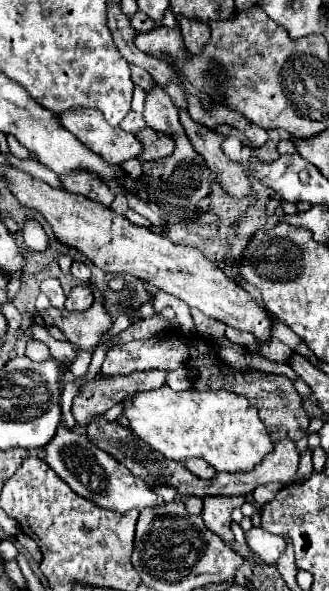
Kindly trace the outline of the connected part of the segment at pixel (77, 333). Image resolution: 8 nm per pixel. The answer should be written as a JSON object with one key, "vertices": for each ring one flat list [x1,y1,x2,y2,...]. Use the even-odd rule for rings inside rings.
{"vertices":[[97,294,95,302,89,310,83,312,67,312,65,308,49,308,41,314,45,324,59,326,65,338,81,350,93,350,101,344,101,338,111,330,113,318,103,306,103,298]]}

